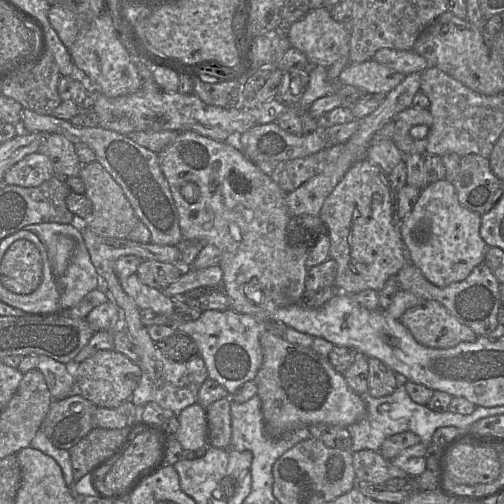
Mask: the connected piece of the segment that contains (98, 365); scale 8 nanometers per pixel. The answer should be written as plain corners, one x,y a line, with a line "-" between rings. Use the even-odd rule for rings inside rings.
116,350
97,351
82,363
73,363
72,371
74,371
75,378
74,395
81,395
97,408
116,408
131,399
142,375
138,363
131,361

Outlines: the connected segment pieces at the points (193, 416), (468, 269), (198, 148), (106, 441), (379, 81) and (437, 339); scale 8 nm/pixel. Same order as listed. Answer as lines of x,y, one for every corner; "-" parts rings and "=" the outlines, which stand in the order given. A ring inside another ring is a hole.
198,403
183,409
177,415
180,428
176,439
184,450
198,450
208,444
206,410
=
443,179
429,183
421,190
411,213
401,224
408,260
438,287
466,279
476,266
484,263
488,248
480,236
481,218
481,214
459,203
452,182
=
192,131
180,132
174,142
170,143
158,153
158,157
162,172
168,181
179,214
179,224
183,239
197,240
204,244
211,243
221,250
222,257
219,265
223,271
222,289
229,297
231,308
236,312
249,314
257,320
267,321
276,310
300,303
306,292
305,283
308,271
306,260
309,253
308,245
310,243
310,236
305,230
299,228
299,226
296,227
293,224
290,226
292,216
286,204
286,196
288,193
282,190
268,175
263,173
258,166
241,151
234,141
216,141
=
130,425
122,429
94,428
68,451
74,482
79,481
101,462
117,455
131,431
=
375,60
350,63
339,75
338,83
355,86
366,93
387,94
398,86
405,76
=
435,300
424,301
408,309
399,320
417,342
430,348
451,348
461,342
473,342
478,338
470,327
461,323
445,306

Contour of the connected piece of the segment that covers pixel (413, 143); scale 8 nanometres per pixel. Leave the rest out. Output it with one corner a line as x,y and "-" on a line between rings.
409,107
394,117
392,117
373,137
372,144
377,143
381,140
391,140
395,143
397,148
401,151
403,155
411,155
411,154
426,154
426,146
428,143
428,139
420,139
416,140
410,135
410,129
416,125
426,125
431,128
433,124
433,117
429,111
429,109
425,108
416,108

